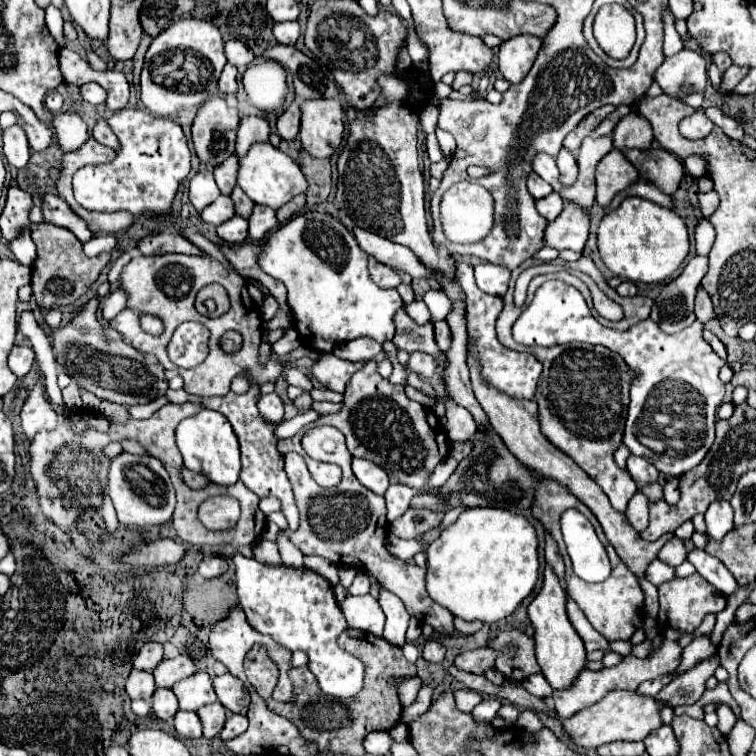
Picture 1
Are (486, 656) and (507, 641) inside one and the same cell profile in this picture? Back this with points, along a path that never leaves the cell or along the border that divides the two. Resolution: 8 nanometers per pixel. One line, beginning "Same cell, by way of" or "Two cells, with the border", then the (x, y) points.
Two cells, with the border (488, 644), (492, 648), (495, 648), (498, 653), (495, 668)

